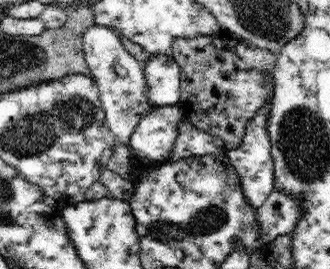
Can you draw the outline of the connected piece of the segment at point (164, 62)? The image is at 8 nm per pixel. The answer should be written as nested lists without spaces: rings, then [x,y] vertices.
[[[152,54],[147,62],[143,63],[146,85],[145,99],[149,104],[158,107],[177,105],[181,98],[182,69],[176,63],[173,54]]]

